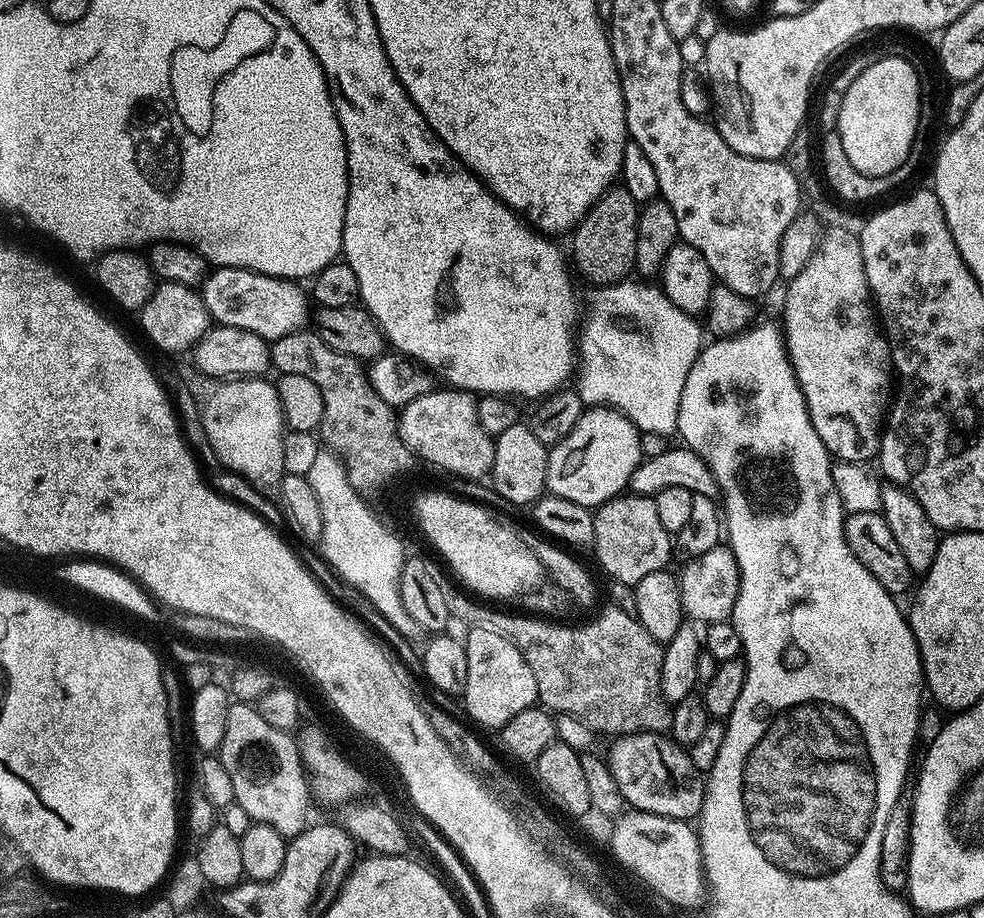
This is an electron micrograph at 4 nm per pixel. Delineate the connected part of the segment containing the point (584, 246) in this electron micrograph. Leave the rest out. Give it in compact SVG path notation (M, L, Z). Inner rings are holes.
M613 186L599 196L571 233L570 256L578 272L580 267L581 274L589 276L596 286L618 284L629 279L636 266L636 223L639 217L636 200L630 198L623 186Z

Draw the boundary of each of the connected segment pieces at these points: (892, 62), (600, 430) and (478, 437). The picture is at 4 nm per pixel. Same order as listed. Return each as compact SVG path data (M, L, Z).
M886 57L874 66L866 66L854 82L850 82L850 90L842 98L842 110L838 114L836 128L842 138L842 146L846 150L846 158L850 158L854 170L867 176L888 175L891 171L902 167L912 149L912 143L918 138L920 128L920 77L921 73L906 57Z
M603 406L589 407L580 415L574 430L548 449L547 491L558 498L578 502L595 510L621 495L631 485L634 470L641 462L641 431L621 412Z
M433 390L405 404L398 416L400 437L413 457L425 460L436 468L445 468L456 476L480 480L489 475L494 458L494 440L482 430L476 409L477 397L459 390Z

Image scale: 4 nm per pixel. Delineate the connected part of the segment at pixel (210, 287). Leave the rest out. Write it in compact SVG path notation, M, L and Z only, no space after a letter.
M217 267L209 271L202 281L204 305L217 325L250 330L269 342L301 331L307 320L309 323L310 300L305 289L303 292L300 288L303 287L291 280L280 280L276 276L258 274L245 268Z

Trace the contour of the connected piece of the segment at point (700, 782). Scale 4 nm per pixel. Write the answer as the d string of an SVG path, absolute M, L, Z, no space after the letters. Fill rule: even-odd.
M635 732L629 736L615 737L611 744L612 750L606 754L606 761L629 809L689 822L699 817L706 795L706 780L694 766L691 755L675 740L659 732Z

